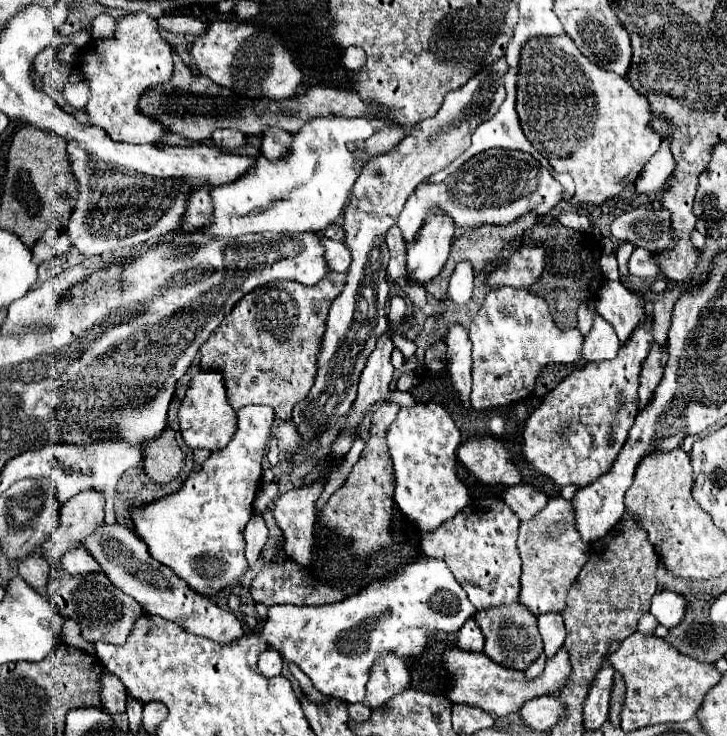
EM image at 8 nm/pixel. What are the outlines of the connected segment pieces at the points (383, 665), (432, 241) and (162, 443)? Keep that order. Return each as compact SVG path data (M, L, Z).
M383 657L375 669L371 669L371 681L367 683L365 703L375 711L383 709L397 693L403 693L411 687L411 675L403 661L397 657Z
M439 213L427 219L427 225L419 231L419 241L407 251L407 281L425 285L445 265L455 237L449 217Z
M165 429L163 435L145 445L145 473L157 485L175 481L185 467L185 453L177 445L175 431Z

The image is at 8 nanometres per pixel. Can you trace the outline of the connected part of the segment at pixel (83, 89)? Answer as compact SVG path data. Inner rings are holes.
M79 83L79 85L69 85L69 89L63 89L63 97L65 101L75 107L75 109L83 109L91 97L91 89L89 83Z

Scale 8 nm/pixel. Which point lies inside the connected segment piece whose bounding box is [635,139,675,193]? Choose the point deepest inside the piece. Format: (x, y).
(656, 174)

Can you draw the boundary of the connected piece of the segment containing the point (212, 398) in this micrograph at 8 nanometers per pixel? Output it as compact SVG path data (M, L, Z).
M201 369L191 381L189 389L179 405L179 423L181 435L191 449L209 449L217 451L231 441L231 433L235 433L235 409L227 403L227 387L223 373L217 369Z

